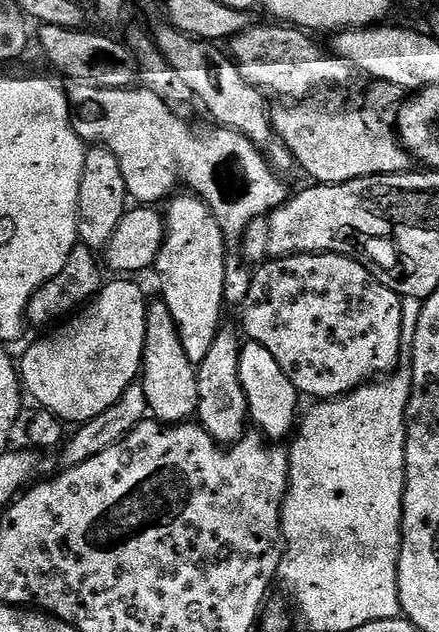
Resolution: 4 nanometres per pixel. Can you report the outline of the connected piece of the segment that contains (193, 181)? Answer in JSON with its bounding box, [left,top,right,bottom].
[66,81,290,243]

